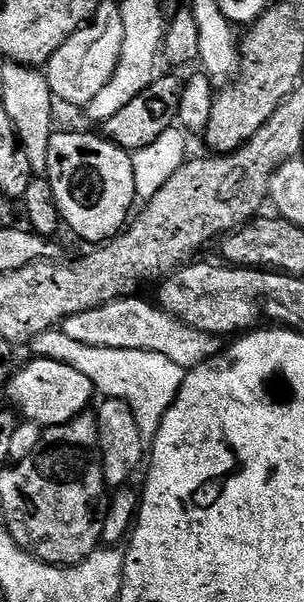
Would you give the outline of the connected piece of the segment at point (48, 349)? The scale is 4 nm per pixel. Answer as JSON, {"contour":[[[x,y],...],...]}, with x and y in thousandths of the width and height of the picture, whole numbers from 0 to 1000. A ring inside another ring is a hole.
{"contour":[[[188,543],[112,560],[102,578],[112,580],[105,585],[118,591],[220,603],[220,610],[247,610],[247,616],[286,623],[286,630],[299,630],[309,648],[336,661],[418,669],[418,676],[431,676],[457,703],[457,723],[484,736],[500,734],[516,724],[530,698],[576,669],[595,640],[609,635],[612,615],[595,613],[589,603],[563,603],[549,590],[523,590],[510,583],[405,583],[365,576],[286,576],[273,570],[247,570],[247,563],[234,563]]]}

